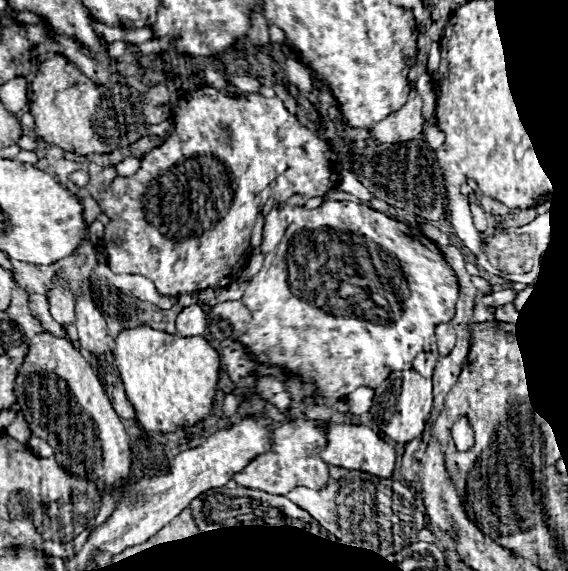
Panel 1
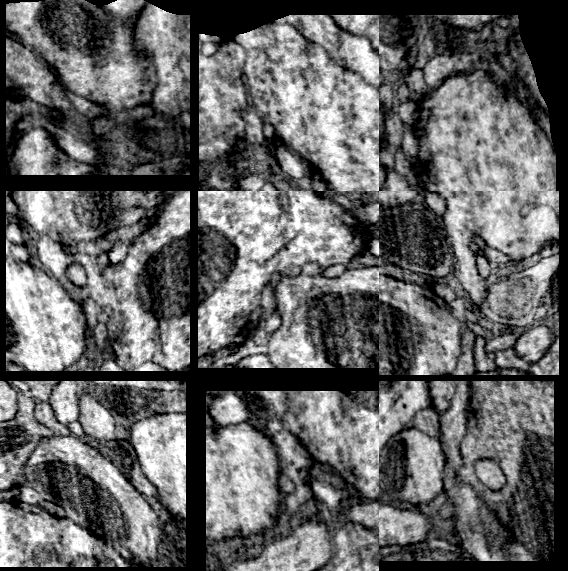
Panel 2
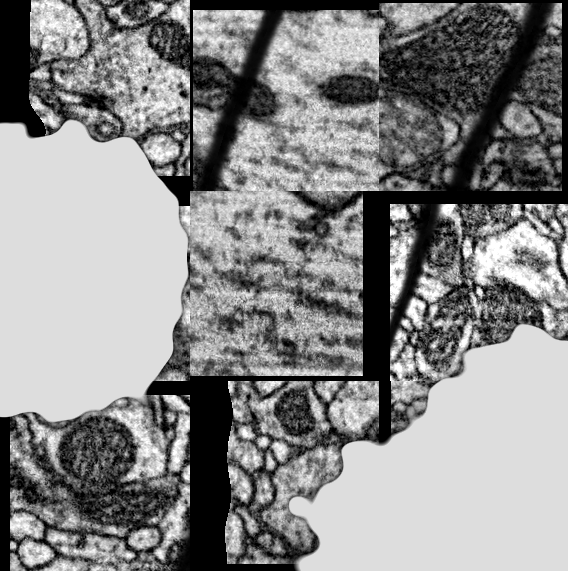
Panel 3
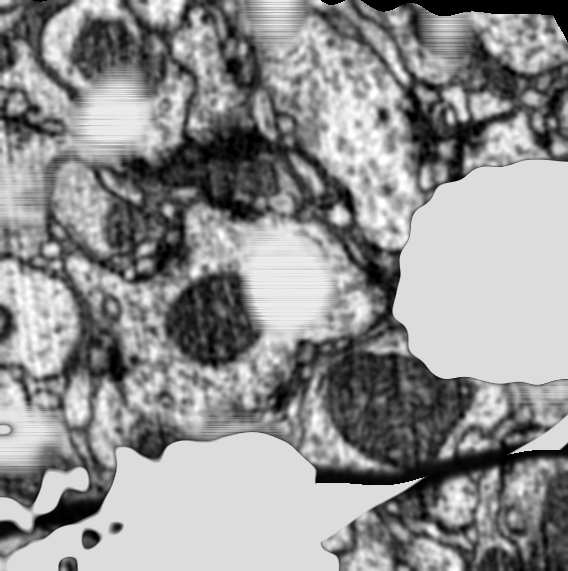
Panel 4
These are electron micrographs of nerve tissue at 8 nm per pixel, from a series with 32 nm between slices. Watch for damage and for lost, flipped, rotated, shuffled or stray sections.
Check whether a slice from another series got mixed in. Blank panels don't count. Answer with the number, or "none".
3

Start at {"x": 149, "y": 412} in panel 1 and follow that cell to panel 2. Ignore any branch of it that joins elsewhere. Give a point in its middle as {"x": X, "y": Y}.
{"x": 220, "y": 484}

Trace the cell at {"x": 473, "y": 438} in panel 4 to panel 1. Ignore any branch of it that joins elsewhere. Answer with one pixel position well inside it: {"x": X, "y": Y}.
{"x": 445, "y": 334}

